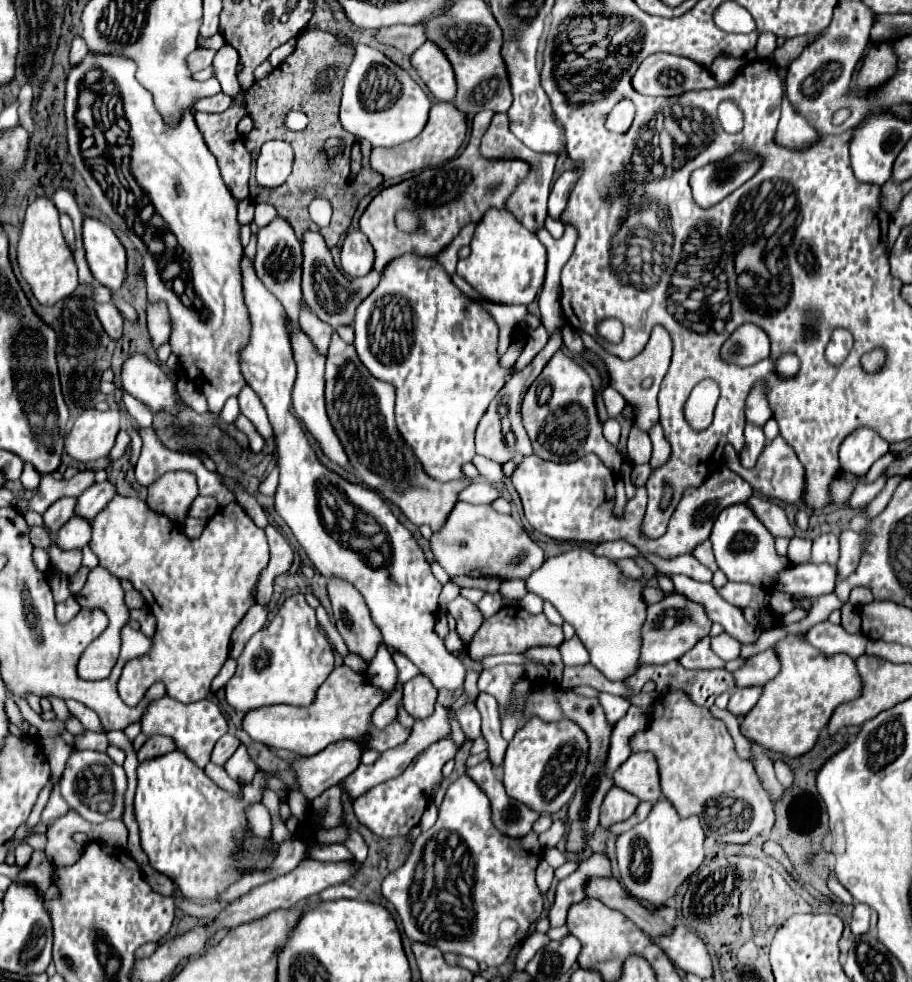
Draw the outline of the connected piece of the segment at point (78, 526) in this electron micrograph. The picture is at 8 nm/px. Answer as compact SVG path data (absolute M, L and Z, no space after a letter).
M72 517L64 527L58 531L58 545L62 549L82 549L88 545L92 537L90 521L82 521L82 517Z

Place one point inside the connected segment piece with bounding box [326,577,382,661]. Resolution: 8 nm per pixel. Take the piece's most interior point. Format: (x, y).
(352, 618)

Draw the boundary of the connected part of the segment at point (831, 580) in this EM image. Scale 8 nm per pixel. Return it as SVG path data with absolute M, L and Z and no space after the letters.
M792 565L778 575L774 589L792 595L802 595L816 599L820 595L832 593L836 585L836 567L832 565Z

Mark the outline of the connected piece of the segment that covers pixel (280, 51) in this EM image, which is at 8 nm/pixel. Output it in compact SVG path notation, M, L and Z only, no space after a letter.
M290 39L288 43L284 43L284 45L280 45L270 57L268 57L268 61L270 61L270 65L272 67L278 67L290 53L292 53L292 47L296 45L296 39Z

